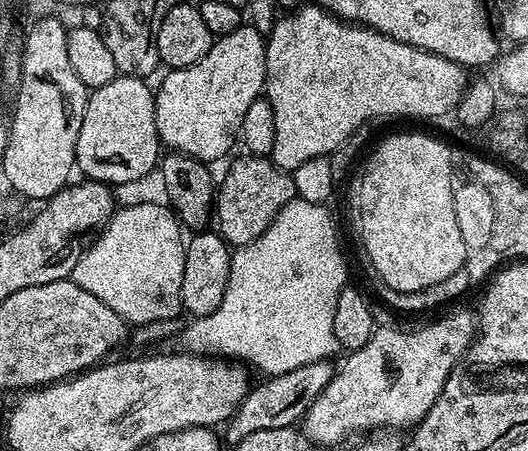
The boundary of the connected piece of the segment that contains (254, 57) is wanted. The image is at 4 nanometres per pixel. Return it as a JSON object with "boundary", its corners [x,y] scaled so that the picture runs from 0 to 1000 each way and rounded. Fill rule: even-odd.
{"boundary":[[[458,55],[443,73],[419,78],[400,109],[367,144],[337,149],[316,160],[318,169],[294,195],[295,275],[299,304],[313,328],[369,353],[403,357],[417,353],[456,306],[456,282],[466,246],[485,220],[494,217],[504,162],[502,80],[489,64]]]}

